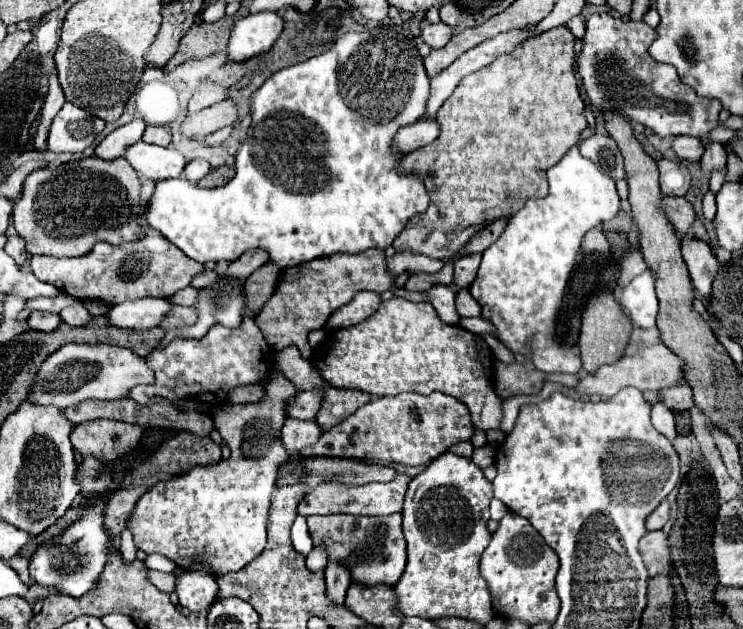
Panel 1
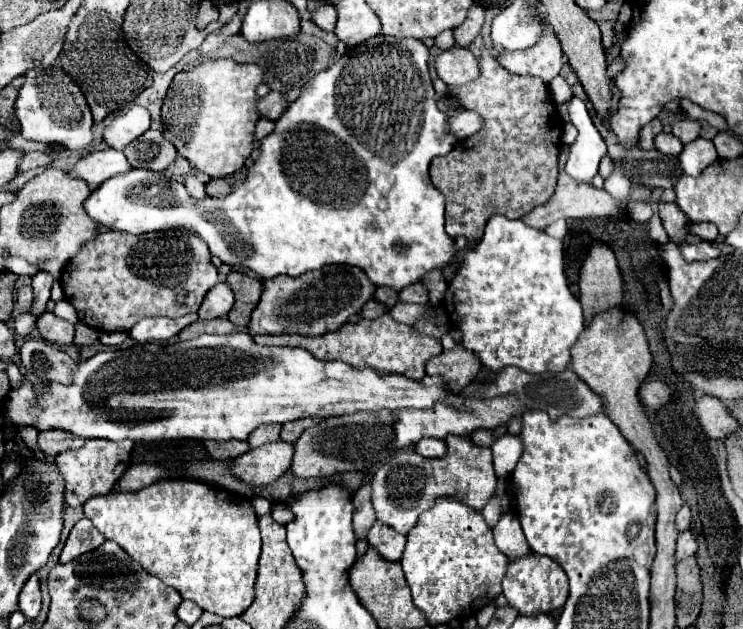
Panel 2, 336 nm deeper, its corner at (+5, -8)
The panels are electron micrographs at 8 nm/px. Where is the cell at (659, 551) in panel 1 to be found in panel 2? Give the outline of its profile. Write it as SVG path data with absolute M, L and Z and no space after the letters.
M684 530L678 534L678 540L676 540L676 560L684 560L688 556L692 556L696 552L696 538L692 536L690 530Z

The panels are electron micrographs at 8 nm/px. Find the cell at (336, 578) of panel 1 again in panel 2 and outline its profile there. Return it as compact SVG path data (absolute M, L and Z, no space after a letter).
M370 478L368 482L356 492L356 496L352 496L352 504L354 504L354 518L352 518L352 526L354 526L354 534L356 538L366 538L368 528L372 528L376 514L370 502Z

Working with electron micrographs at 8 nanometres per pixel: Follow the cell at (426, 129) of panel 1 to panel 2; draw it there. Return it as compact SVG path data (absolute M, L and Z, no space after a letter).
M458 110L458 114L448 118L448 132L452 132L452 136L456 136L458 140L472 136L476 130L480 130L480 126L482 126L482 120L476 112Z

